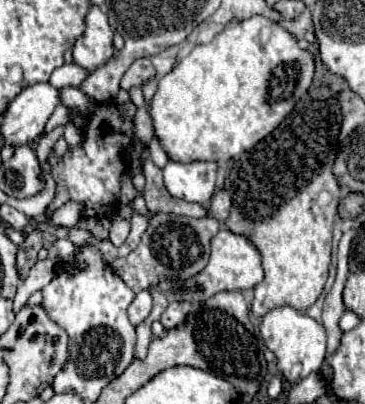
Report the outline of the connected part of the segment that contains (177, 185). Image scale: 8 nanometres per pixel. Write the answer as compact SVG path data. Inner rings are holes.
M169 160L163 168L165 188L171 196L207 204L215 192L217 180L217 164L215 162L173 162Z

